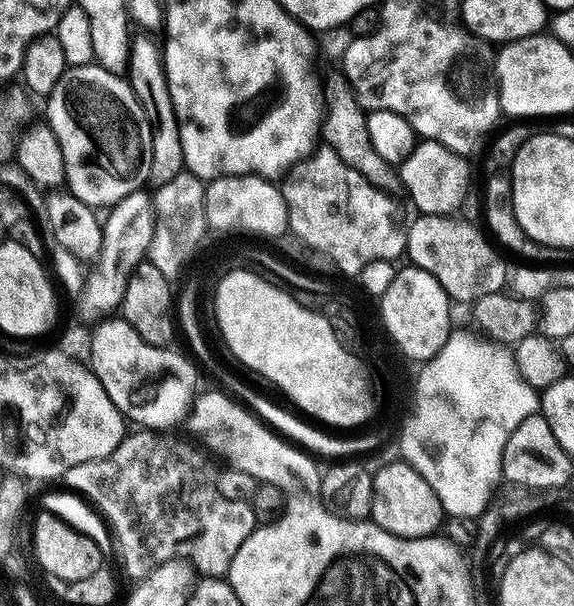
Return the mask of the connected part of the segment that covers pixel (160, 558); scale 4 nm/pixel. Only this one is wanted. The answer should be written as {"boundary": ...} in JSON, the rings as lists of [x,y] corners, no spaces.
{"boundary":[[[146,427],[128,432],[123,442],[105,459],[69,467],[69,471],[63,473],[62,484],[67,484],[64,486],[70,492],[78,493],[90,503],[107,522],[114,552],[119,552],[123,569],[132,579],[145,577],[150,569],[176,559],[190,561],[196,574],[226,578],[233,555],[237,555],[237,547],[241,547],[257,527],[255,513],[250,504],[237,503],[237,499],[225,499],[225,495],[221,495],[217,469],[211,466],[212,458],[198,444],[190,445],[179,437],[167,436],[171,435]]]}

